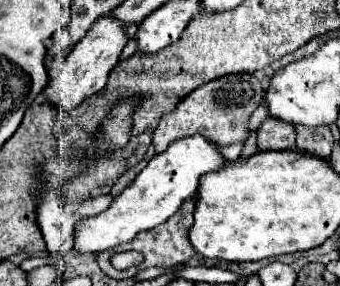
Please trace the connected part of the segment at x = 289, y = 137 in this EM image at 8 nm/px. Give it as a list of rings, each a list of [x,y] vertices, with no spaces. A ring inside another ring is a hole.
[[[265,118],[257,130],[259,150],[291,150],[295,148],[295,126],[285,126],[277,118]]]

